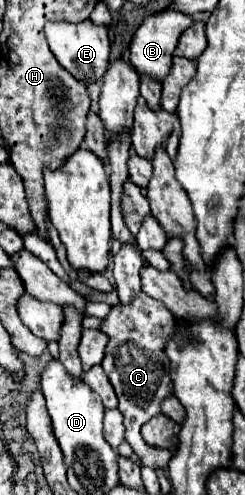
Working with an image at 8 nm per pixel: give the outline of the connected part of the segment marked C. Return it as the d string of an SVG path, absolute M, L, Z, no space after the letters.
M139 293L129 303L119 303L111 307L109 315L103 319L99 331L103 331L109 337L109 343L105 347L105 357L101 361L103 371L107 373L115 395L119 399L119 411L123 413L123 425L125 425L125 439L131 443L133 451L139 455L143 465L149 467L167 467L171 459L169 449L149 447L143 439L139 429L149 421L151 417L161 413L161 401L167 395L173 395L173 383L169 377L169 359L163 353L163 343L167 343L169 333L173 333L175 317L167 307L151 299L145 293Z

